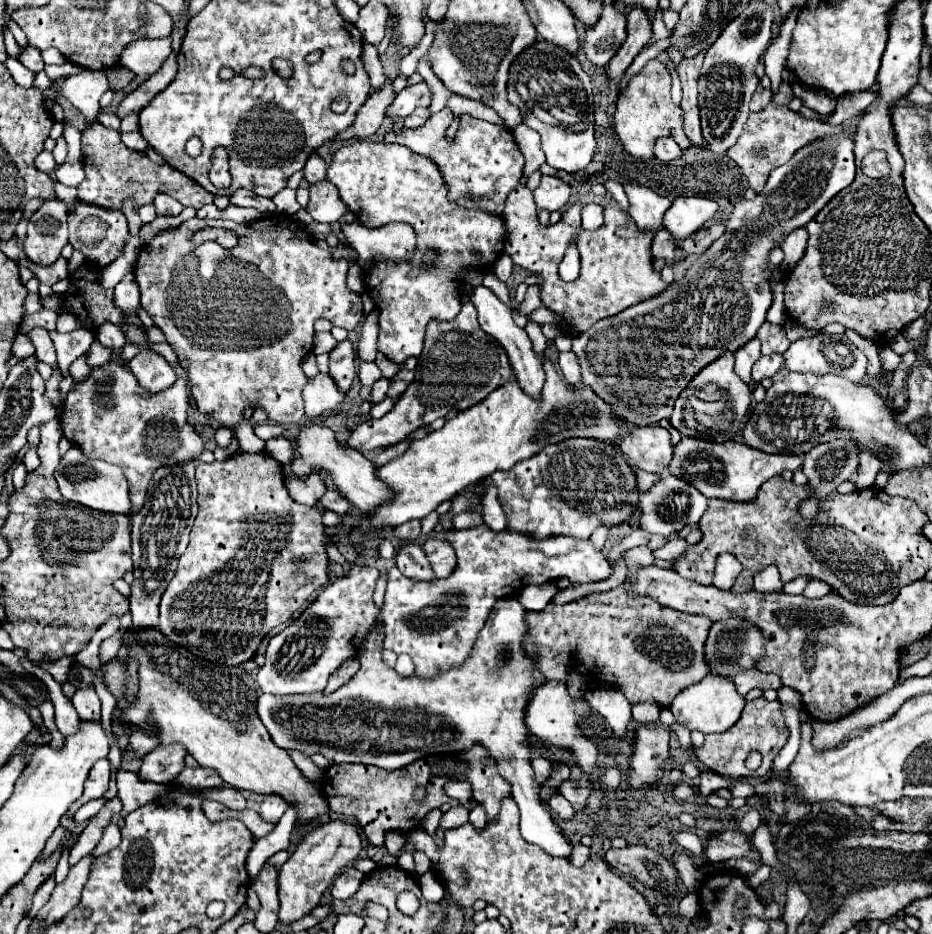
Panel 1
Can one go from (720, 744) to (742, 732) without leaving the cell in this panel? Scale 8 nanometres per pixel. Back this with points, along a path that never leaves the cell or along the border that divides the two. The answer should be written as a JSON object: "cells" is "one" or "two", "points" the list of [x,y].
{"cells":"one","points":[[731,741]]}

